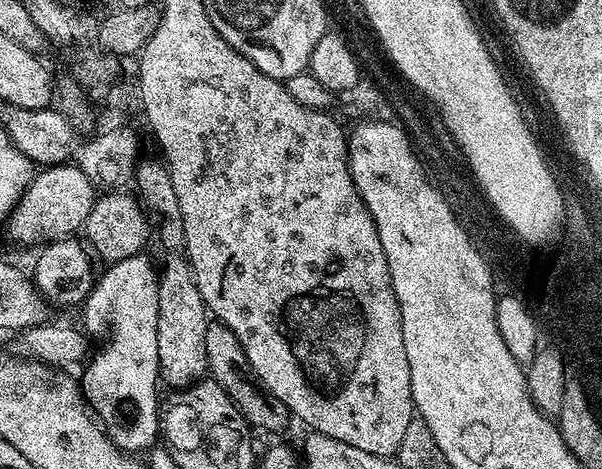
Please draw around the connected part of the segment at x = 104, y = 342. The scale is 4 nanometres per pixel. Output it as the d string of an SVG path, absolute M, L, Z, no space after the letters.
M140 253L110 264L108 271L96 278L81 304L82 330L95 343L99 342L99 352L90 356L83 379L81 375L83 398L107 436L128 453L146 452L156 446L161 435L157 351L160 272L145 256Z

